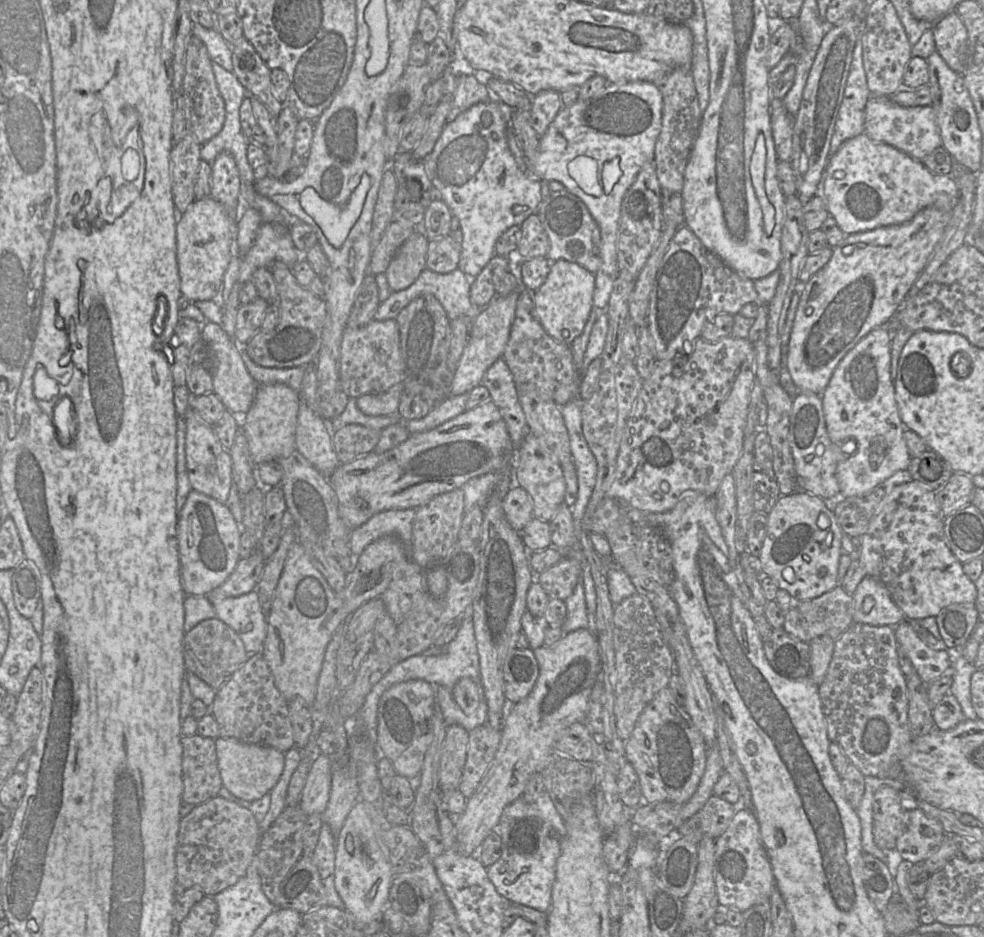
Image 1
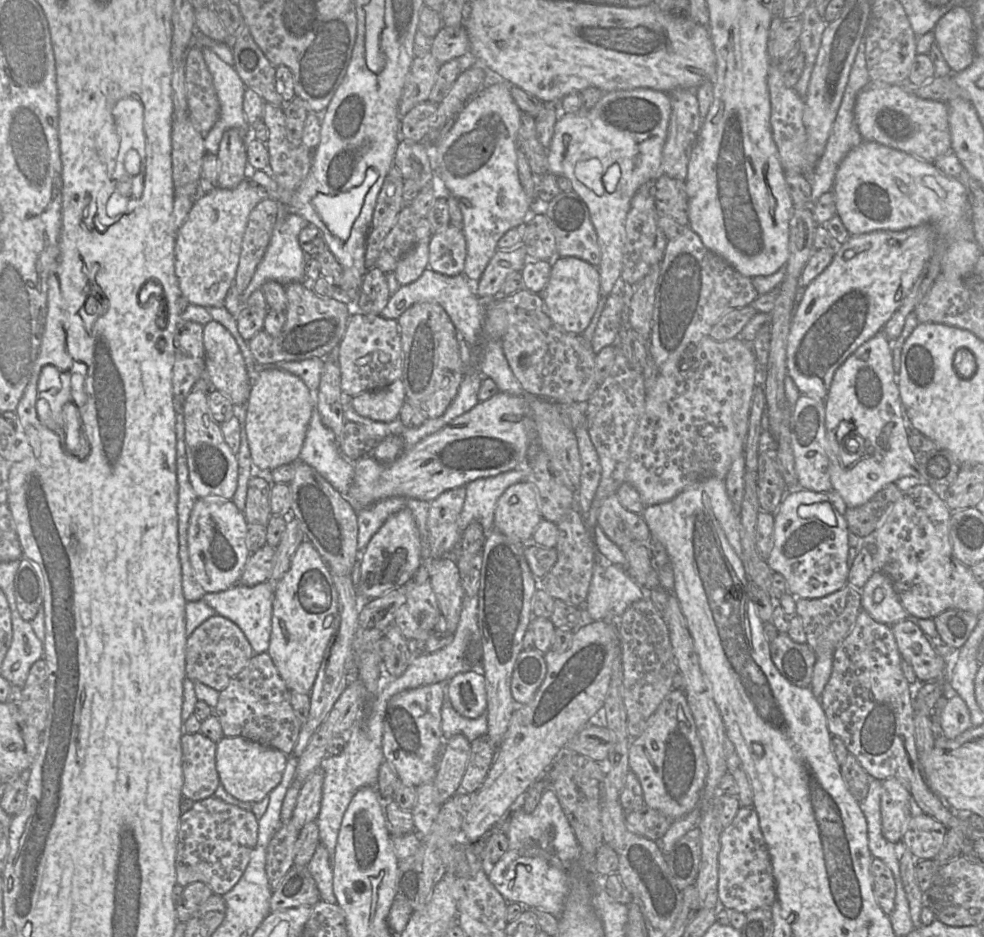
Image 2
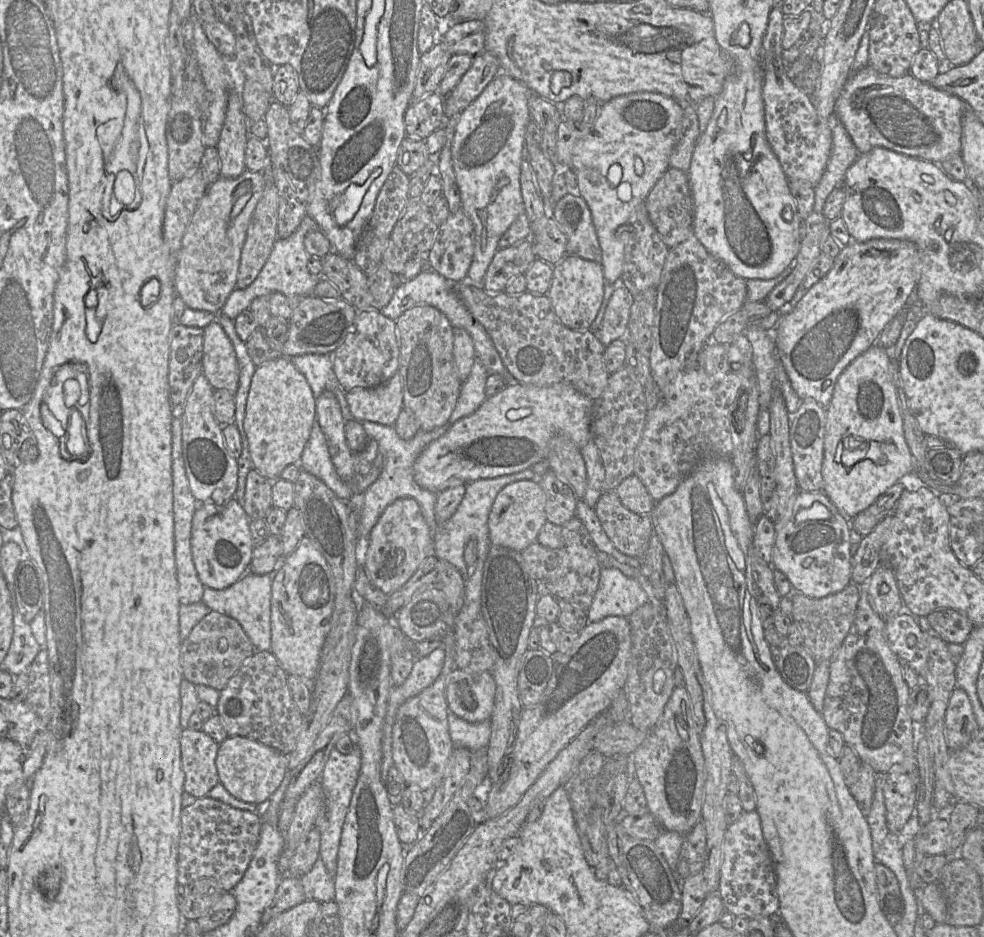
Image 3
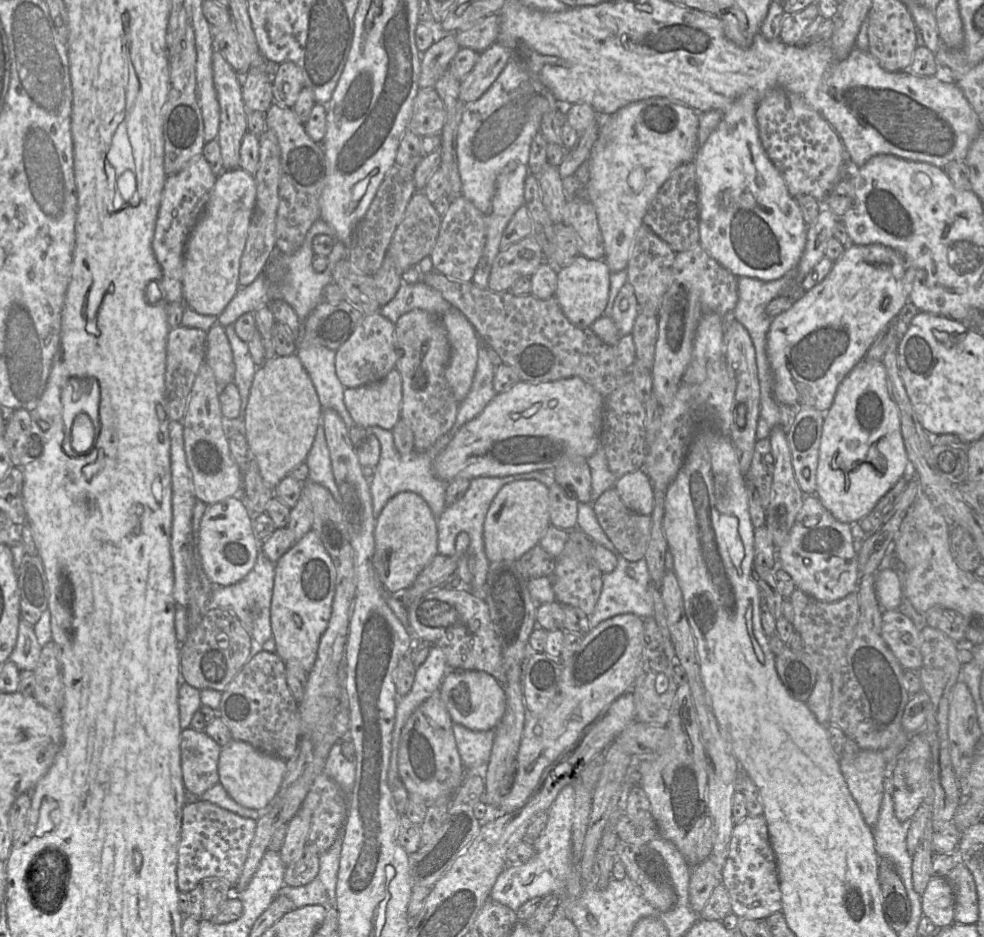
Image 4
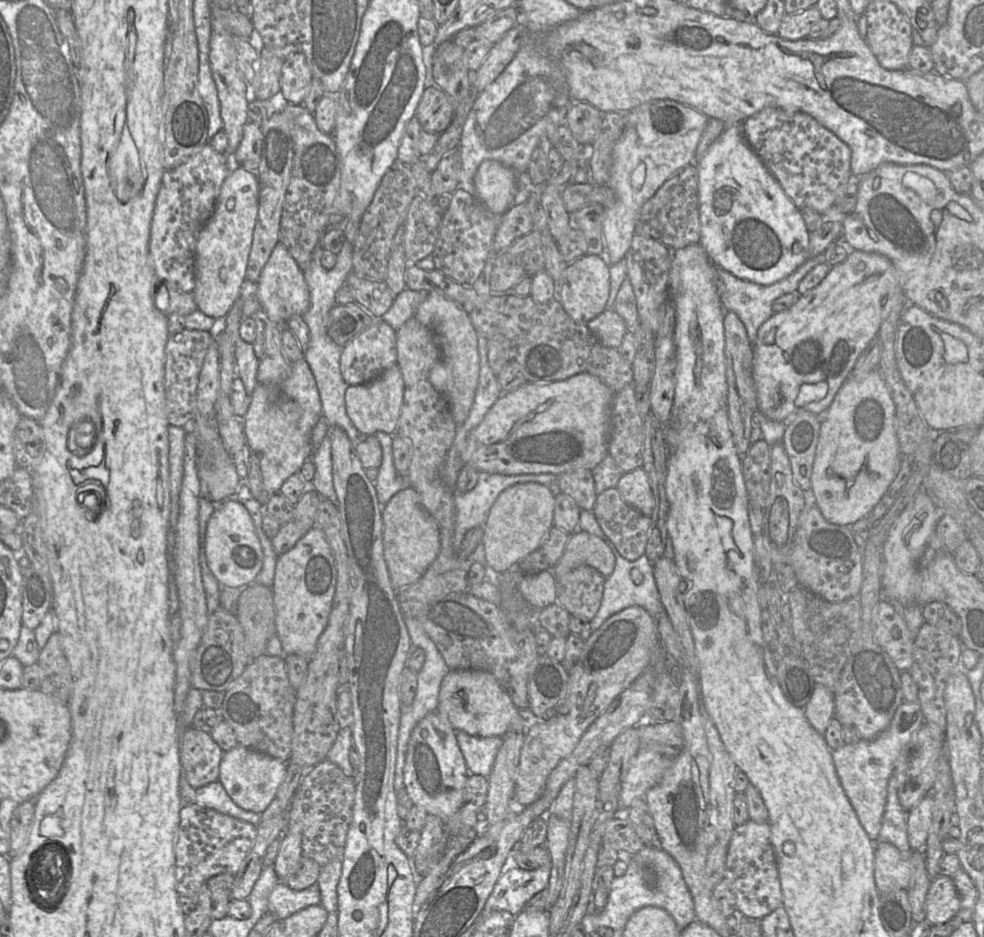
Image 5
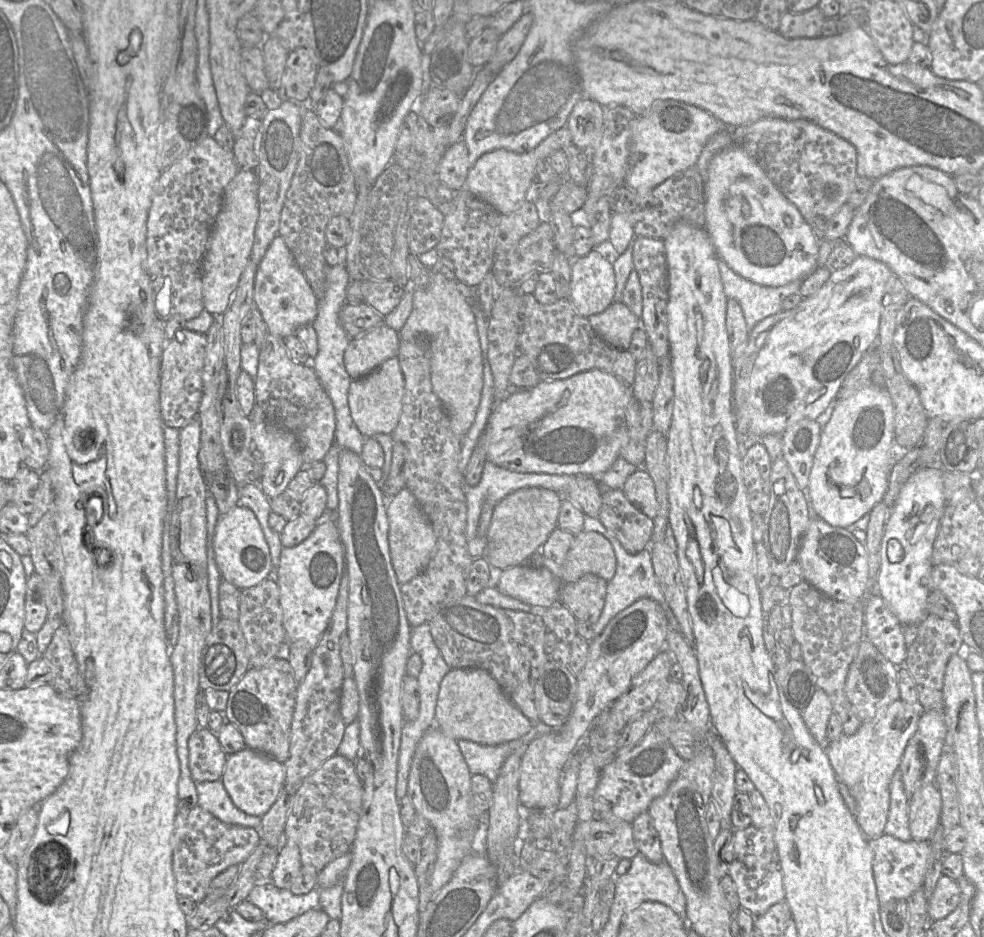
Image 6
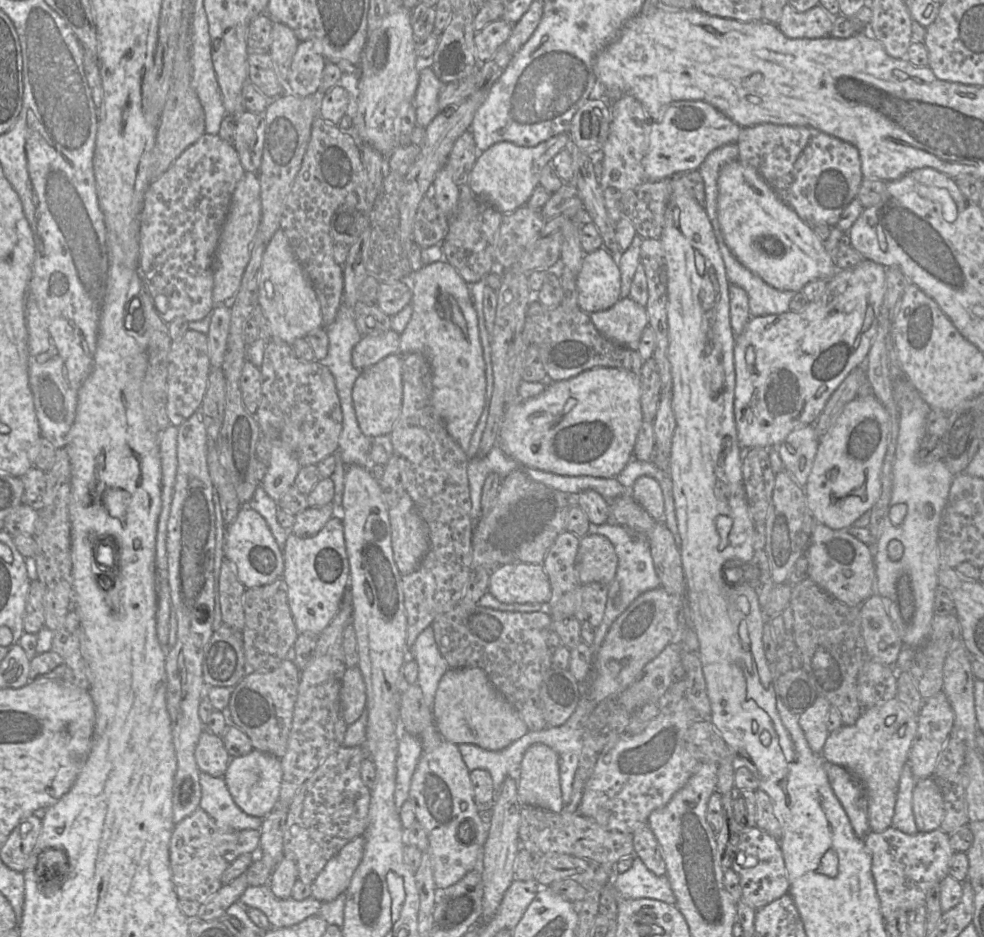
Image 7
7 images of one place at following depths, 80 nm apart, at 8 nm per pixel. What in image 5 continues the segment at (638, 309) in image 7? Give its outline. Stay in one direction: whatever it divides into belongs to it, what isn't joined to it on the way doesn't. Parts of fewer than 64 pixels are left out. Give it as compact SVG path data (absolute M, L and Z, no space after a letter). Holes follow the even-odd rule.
M605 309L586 324L600 343L610 348L618 349L628 332L625 321L614 309Z

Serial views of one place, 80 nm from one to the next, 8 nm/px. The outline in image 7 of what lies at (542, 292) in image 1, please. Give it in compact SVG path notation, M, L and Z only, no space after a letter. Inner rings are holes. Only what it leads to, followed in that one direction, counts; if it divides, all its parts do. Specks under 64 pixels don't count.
M604 247L584 255L575 282L578 307L587 314L607 310L620 299L620 270Z

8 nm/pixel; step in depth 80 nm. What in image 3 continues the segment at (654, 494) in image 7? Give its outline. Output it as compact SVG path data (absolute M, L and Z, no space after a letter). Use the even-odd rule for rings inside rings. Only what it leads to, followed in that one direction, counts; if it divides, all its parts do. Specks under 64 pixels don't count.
M632 474L625 478L615 489L623 506L637 514L651 514L656 501L649 494L638 476Z

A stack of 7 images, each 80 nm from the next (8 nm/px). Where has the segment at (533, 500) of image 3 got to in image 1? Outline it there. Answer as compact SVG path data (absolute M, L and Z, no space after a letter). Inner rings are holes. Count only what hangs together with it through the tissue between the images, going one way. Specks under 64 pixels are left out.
M513 485L506 493L502 507L507 521L517 532L521 532L534 518L531 497L518 485Z

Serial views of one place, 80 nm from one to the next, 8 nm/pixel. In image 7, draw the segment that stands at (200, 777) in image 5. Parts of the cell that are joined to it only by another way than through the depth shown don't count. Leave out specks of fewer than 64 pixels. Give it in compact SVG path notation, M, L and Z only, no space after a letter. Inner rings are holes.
M205 728L195 748L195 759L200 771L214 777L223 777L231 756L225 748L222 736Z

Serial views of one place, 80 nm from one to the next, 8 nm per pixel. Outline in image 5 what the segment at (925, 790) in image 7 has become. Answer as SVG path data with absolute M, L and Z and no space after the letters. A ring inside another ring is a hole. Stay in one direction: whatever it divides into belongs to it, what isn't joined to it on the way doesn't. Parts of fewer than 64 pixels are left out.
M931 793L908 812L907 835L911 850L922 850L925 847L932 824L934 800Z

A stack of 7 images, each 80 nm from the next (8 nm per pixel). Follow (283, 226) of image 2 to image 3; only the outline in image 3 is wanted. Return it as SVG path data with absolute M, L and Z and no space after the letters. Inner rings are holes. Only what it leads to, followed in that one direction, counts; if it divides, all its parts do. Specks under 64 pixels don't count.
M306 216L295 232L286 239L277 239L271 254L258 274L257 278L244 289L235 289L224 304L221 314L234 320L242 311L249 309L251 302L261 296L269 296L274 292L280 292L287 298L302 297L313 294L314 288L322 276L312 275L307 267L310 256L304 246L305 236L319 230L315 220Z

